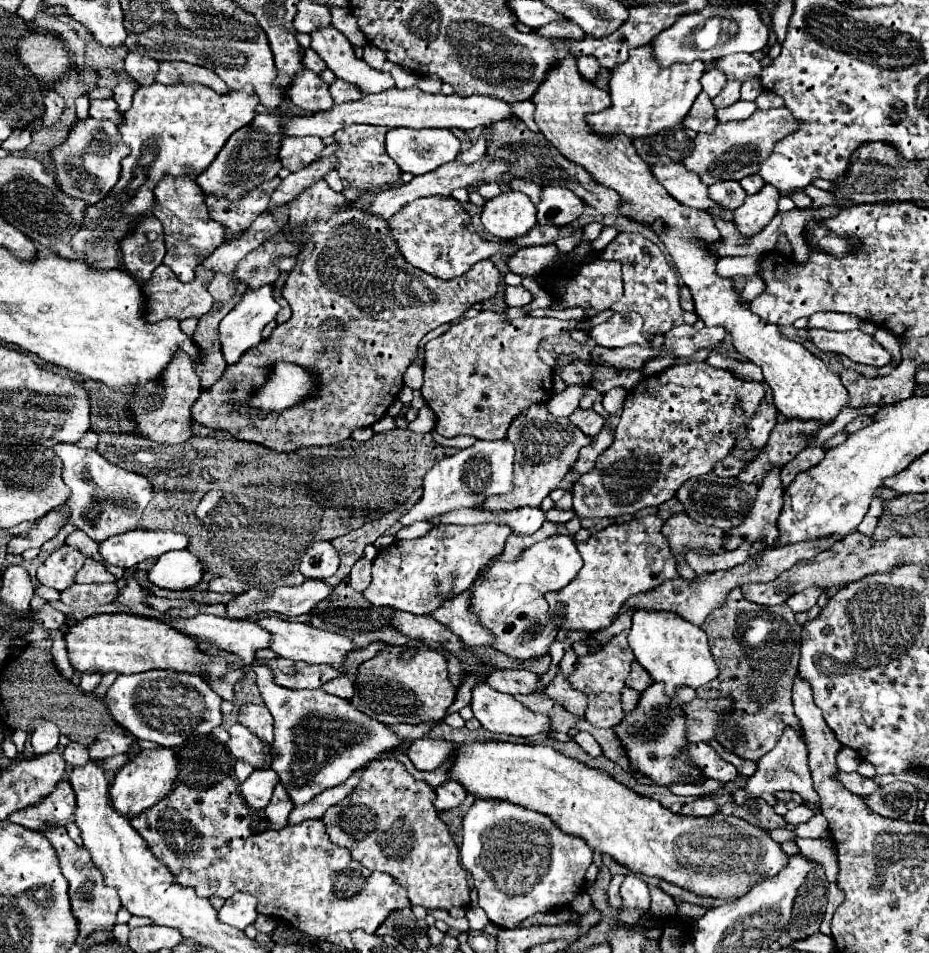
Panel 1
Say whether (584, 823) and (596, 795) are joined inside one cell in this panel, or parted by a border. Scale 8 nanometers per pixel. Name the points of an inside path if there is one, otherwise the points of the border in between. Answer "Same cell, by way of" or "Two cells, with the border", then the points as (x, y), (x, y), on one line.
Same cell, by way of (592, 810)

